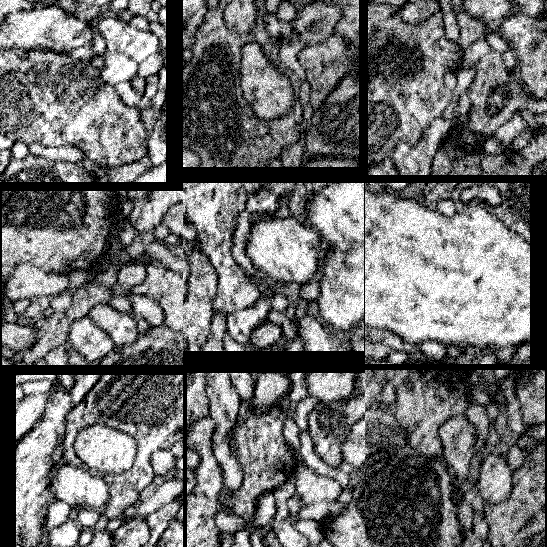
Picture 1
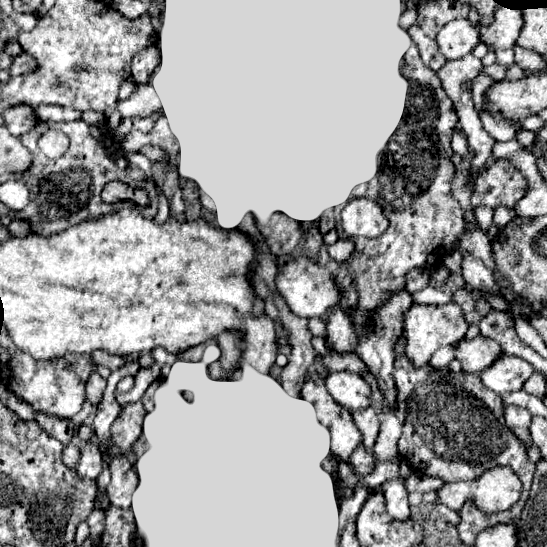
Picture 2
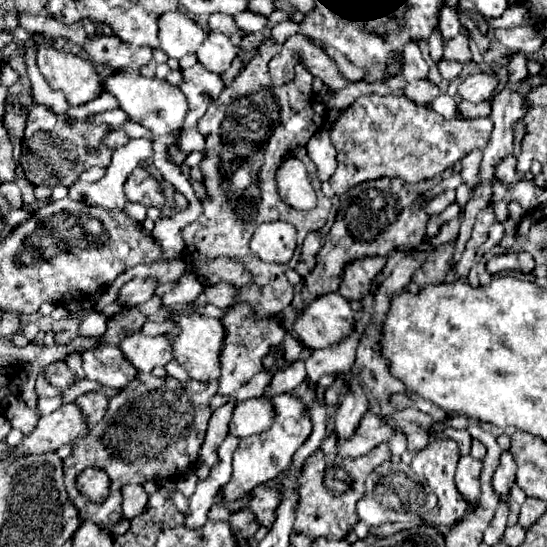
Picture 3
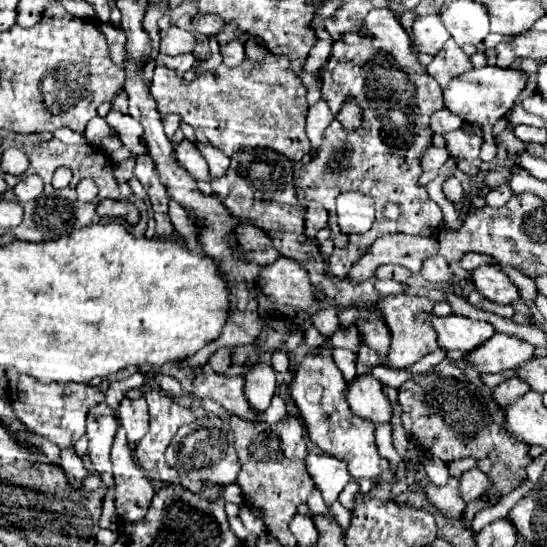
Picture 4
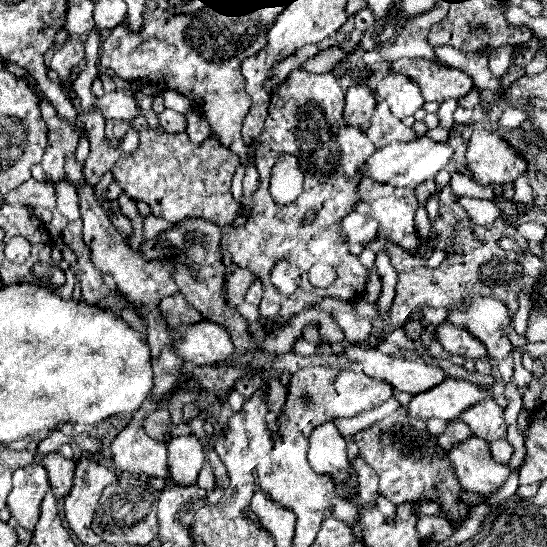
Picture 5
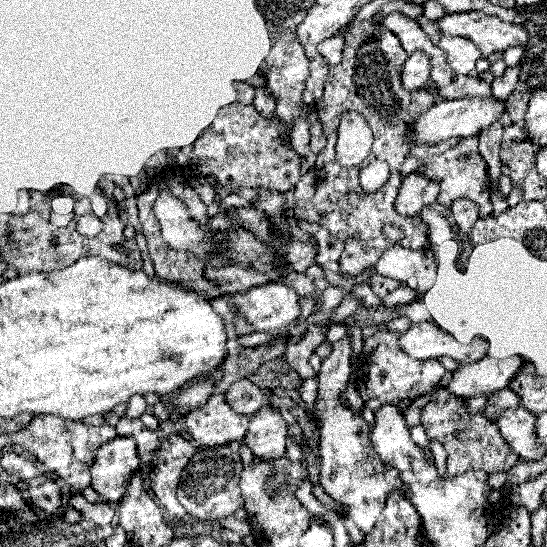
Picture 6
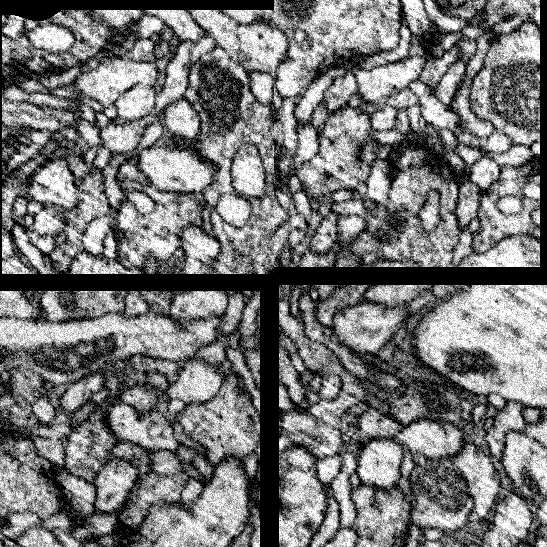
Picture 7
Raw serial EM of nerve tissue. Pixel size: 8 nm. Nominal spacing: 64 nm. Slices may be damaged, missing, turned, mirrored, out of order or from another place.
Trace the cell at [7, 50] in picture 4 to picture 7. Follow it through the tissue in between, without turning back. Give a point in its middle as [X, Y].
[527, 89]

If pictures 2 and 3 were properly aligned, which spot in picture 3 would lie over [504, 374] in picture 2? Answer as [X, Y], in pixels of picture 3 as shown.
[108, 371]

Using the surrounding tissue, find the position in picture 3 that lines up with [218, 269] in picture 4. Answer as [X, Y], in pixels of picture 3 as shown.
[403, 311]

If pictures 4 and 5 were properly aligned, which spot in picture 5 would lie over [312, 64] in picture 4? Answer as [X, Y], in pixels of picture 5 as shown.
[245, 128]

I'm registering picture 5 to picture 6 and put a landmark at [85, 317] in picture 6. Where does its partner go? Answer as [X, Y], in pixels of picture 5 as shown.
[9, 340]

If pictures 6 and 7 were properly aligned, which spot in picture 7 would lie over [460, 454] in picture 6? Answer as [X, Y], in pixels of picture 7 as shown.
[168, 504]

